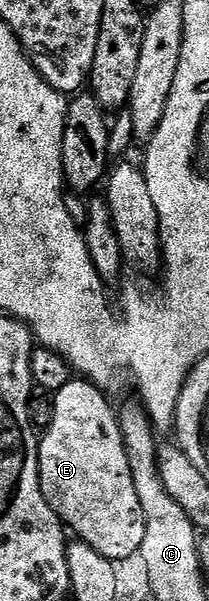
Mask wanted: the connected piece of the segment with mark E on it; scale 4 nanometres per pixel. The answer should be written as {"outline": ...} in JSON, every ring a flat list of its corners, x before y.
{"outline":[[70,379,59,392,52,394,53,418,49,430,39,441,37,458,41,468,41,490,47,503,57,512,78,541,87,543,114,563,128,557,136,558,143,547,145,516,135,495,131,467,127,467,127,451,121,434,121,422,115,409,109,406,106,394,91,381]]}

